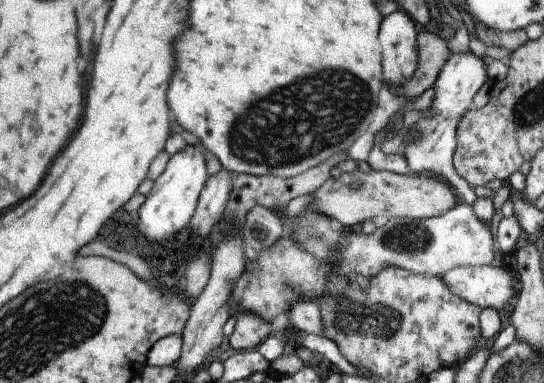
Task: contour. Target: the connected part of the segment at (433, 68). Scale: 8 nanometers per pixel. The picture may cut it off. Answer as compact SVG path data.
M425 29L417 33L417 51L419 51L419 65L415 75L401 85L393 95L397 97L421 97L427 89L433 87L441 67L447 63L451 51L447 49L447 37L435 35Z

